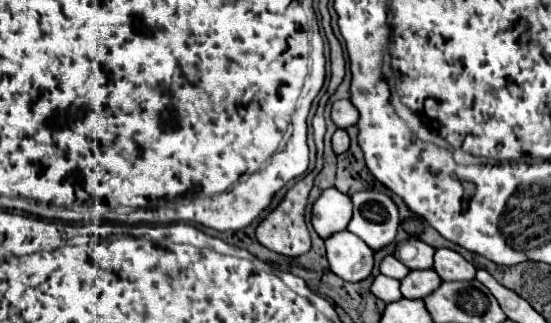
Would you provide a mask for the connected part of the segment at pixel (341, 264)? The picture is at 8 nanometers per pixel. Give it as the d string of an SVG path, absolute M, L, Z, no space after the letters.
M343 230L325 238L329 270L347 282L361 282L373 270L373 250L355 234Z

